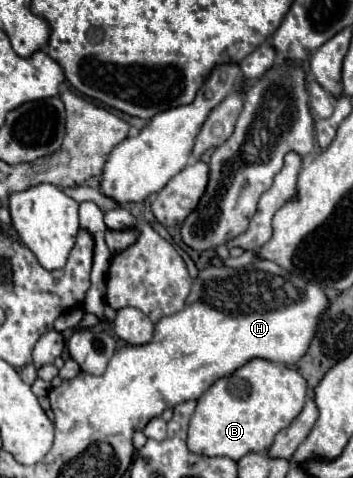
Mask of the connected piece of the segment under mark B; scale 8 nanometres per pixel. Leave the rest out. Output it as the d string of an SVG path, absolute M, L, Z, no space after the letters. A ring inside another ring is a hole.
M253 358L235 374L219 378L199 400L189 422L187 446L195 454L203 456L227 456L241 460L251 452L265 452L279 430L287 428L301 412L305 404L307 382L297 370L273 364L269 360ZM243 380L243 396L241 396Z

